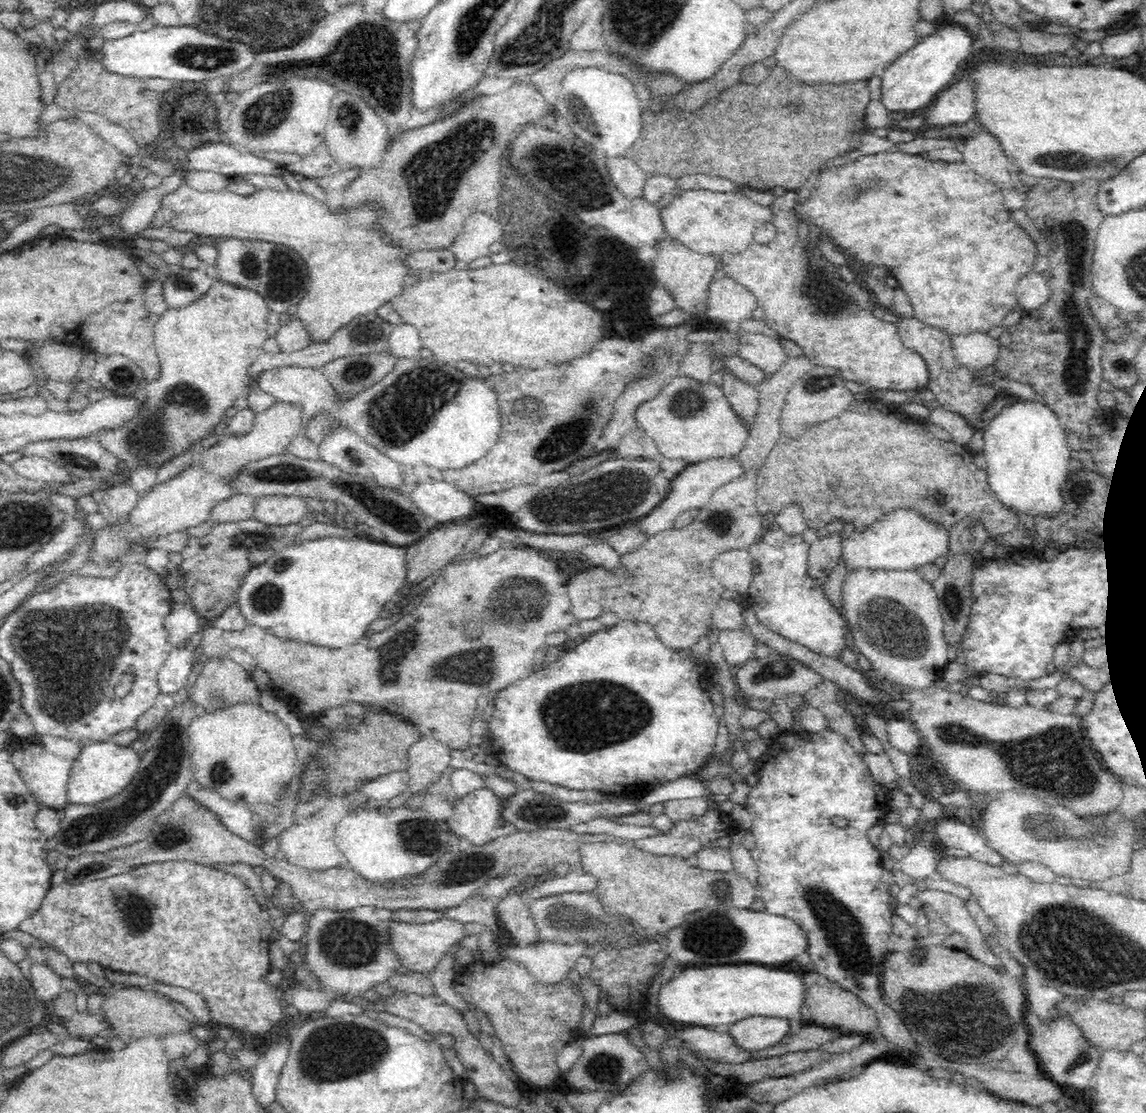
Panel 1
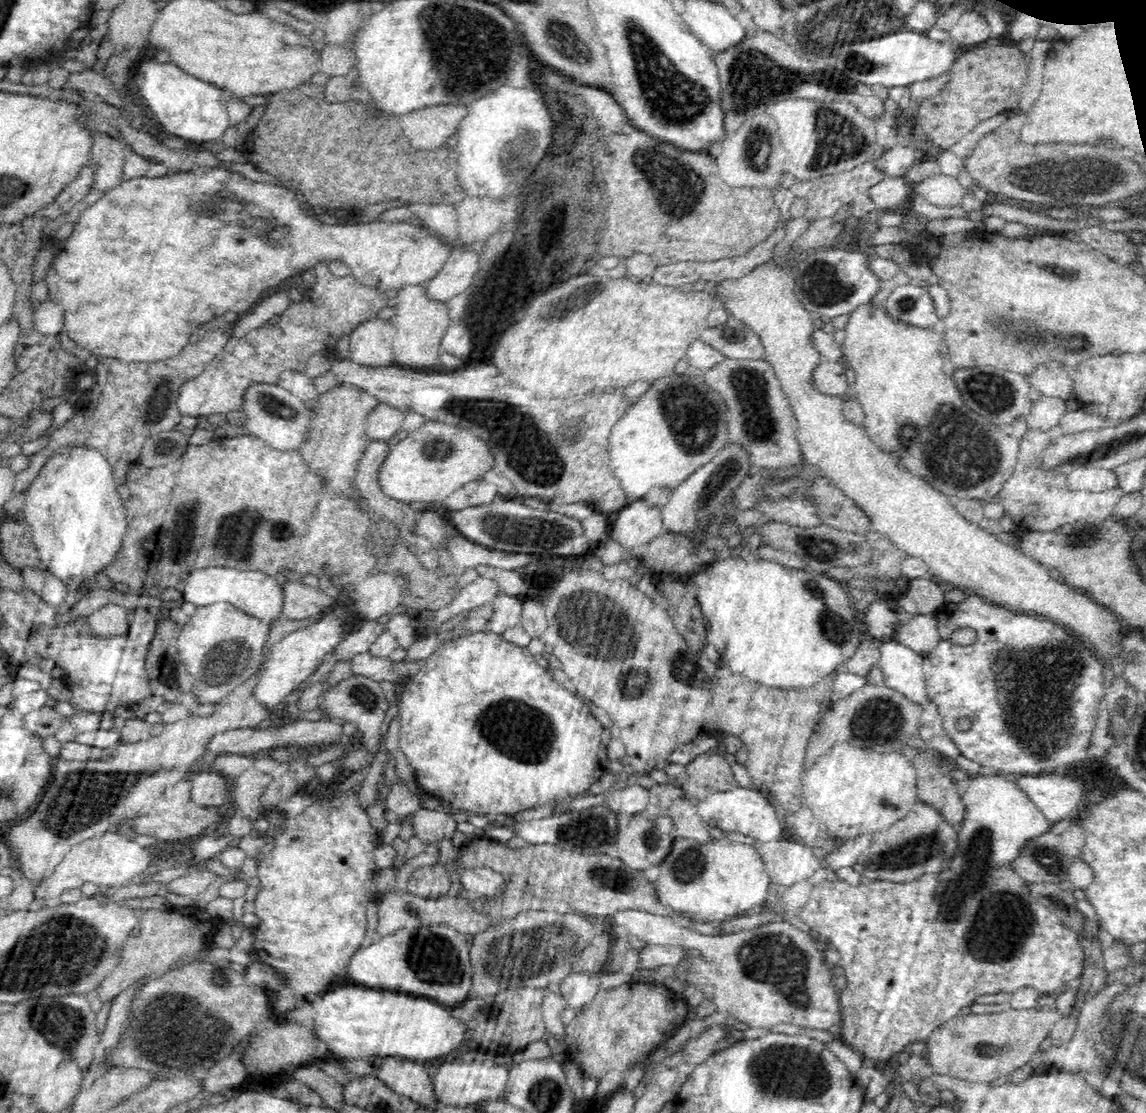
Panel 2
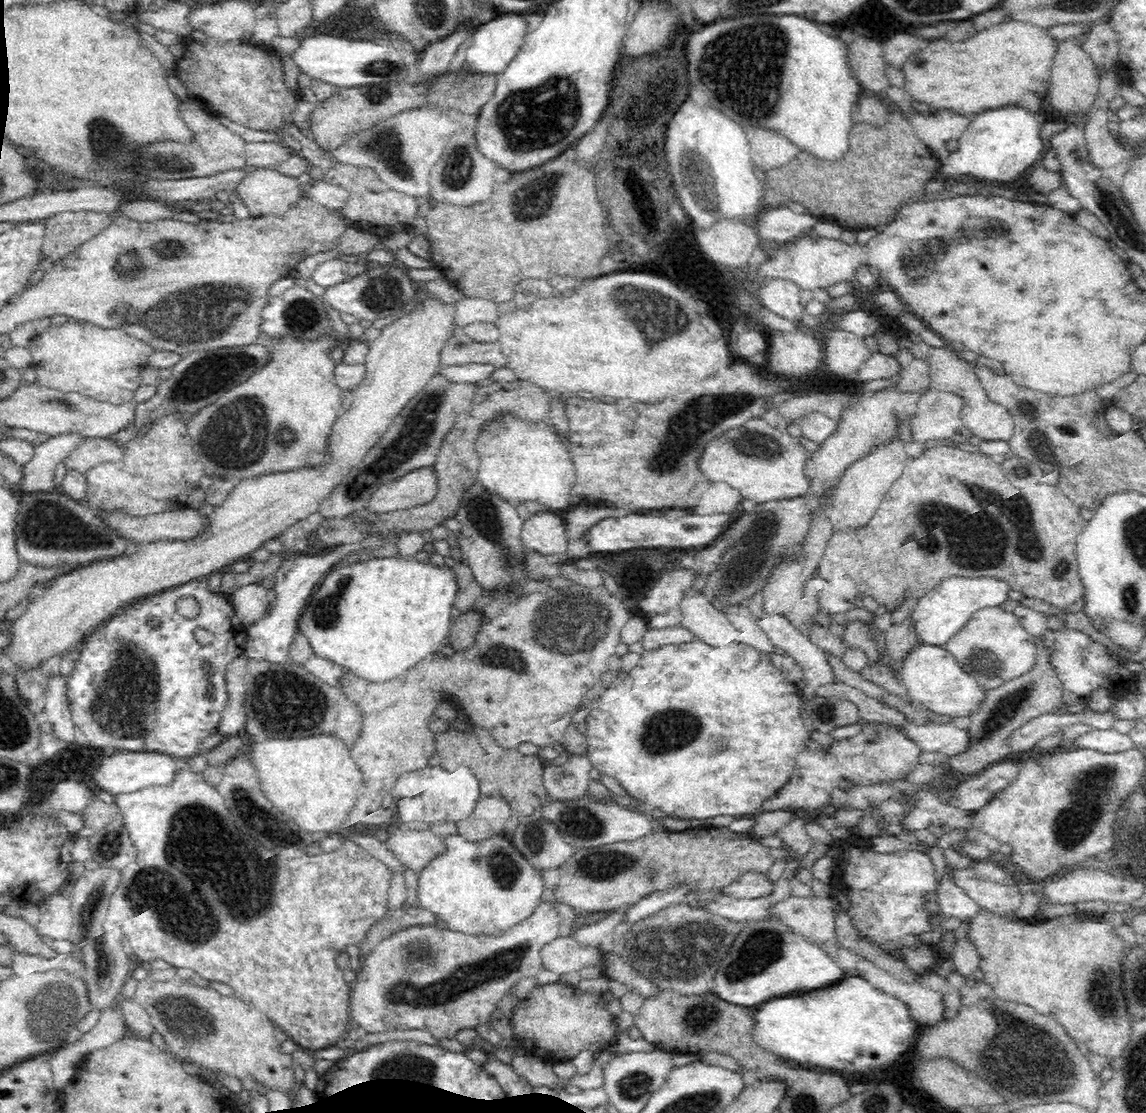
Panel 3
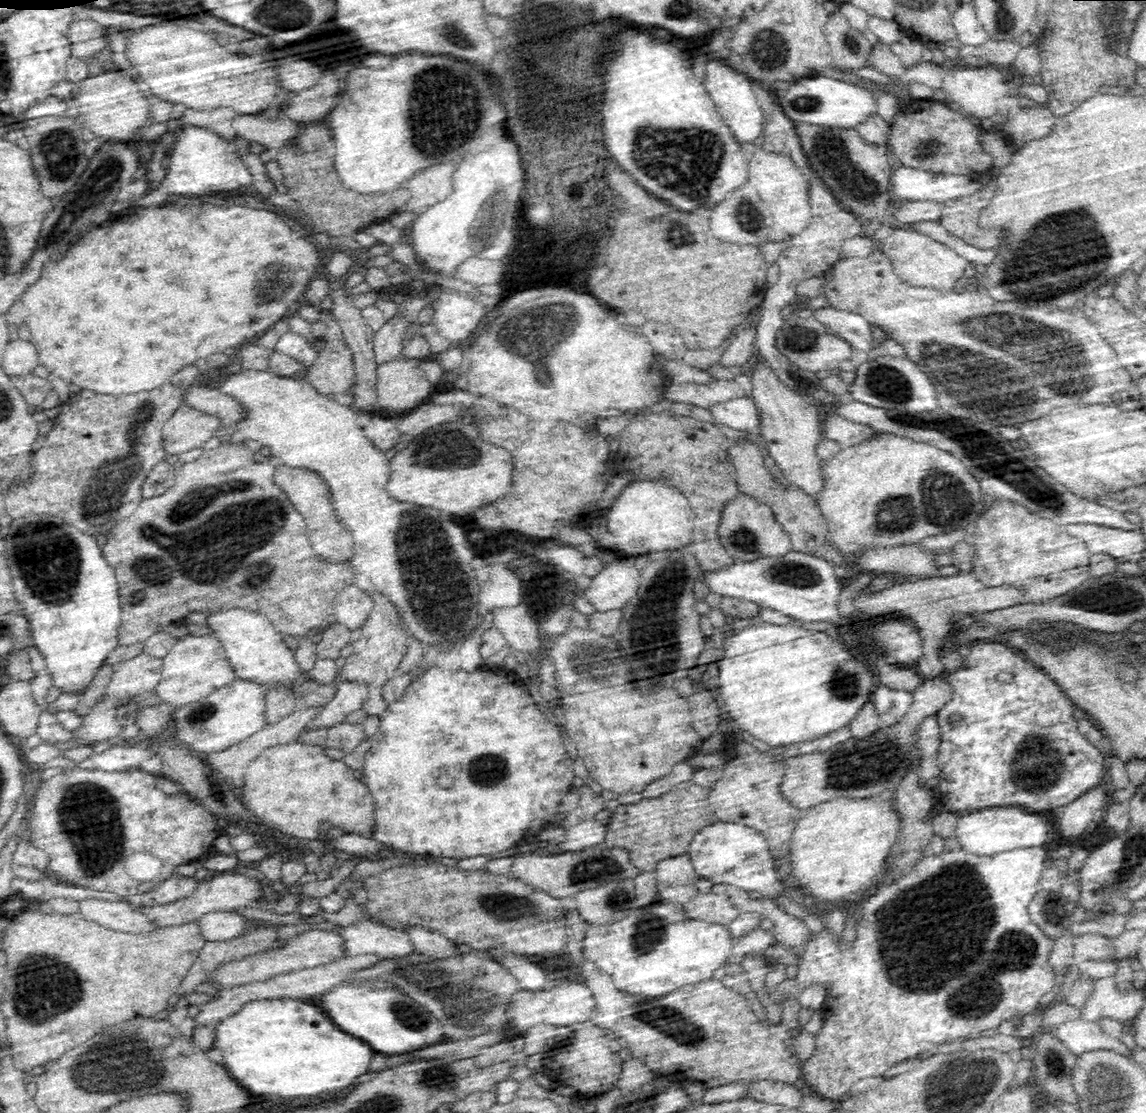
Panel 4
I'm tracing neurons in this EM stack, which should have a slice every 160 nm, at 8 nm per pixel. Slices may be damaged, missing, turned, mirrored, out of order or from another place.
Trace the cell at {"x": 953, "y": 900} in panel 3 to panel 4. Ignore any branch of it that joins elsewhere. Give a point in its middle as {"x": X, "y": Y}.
{"x": 223, "y": 926}

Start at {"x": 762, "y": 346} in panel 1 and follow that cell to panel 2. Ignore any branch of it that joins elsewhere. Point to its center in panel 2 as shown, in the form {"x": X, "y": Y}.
{"x": 336, "y": 436}

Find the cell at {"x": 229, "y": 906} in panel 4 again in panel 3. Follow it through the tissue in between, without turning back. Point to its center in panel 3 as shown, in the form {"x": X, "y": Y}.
{"x": 1000, "y": 899}

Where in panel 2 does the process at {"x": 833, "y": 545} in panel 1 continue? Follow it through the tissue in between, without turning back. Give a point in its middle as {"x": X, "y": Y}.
{"x": 300, "y": 602}

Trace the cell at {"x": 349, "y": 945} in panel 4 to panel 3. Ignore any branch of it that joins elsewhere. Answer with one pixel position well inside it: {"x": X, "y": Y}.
{"x": 738, "y": 910}

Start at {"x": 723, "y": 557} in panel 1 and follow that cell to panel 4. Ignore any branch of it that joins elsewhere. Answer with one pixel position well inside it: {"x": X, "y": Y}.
{"x": 351, "y": 608}

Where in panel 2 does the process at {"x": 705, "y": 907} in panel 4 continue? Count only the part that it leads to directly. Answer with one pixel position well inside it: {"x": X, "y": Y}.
{"x": 788, "y": 861}

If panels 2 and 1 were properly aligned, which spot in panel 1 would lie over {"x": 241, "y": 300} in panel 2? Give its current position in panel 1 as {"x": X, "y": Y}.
{"x": 858, "y": 282}

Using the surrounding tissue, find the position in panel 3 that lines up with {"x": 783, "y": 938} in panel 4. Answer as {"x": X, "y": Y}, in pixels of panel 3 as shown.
{"x": 370, "y": 889}

